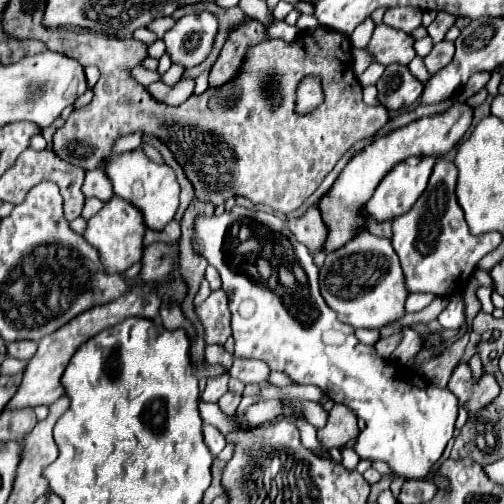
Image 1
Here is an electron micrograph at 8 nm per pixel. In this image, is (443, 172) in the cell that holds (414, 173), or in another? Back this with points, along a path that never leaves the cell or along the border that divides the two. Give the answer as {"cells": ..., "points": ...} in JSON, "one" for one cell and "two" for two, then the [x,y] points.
{"cells":"two","points":[[393,220],[408,212],[412,205],[416,203],[418,197],[426,190],[432,176],[432,171],[437,163],[437,158]]}

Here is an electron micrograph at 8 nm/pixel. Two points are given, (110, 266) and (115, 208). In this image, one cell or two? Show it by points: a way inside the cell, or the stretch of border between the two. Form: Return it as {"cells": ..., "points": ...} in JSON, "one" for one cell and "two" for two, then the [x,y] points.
{"cells":"one","points":[[104,224]]}

